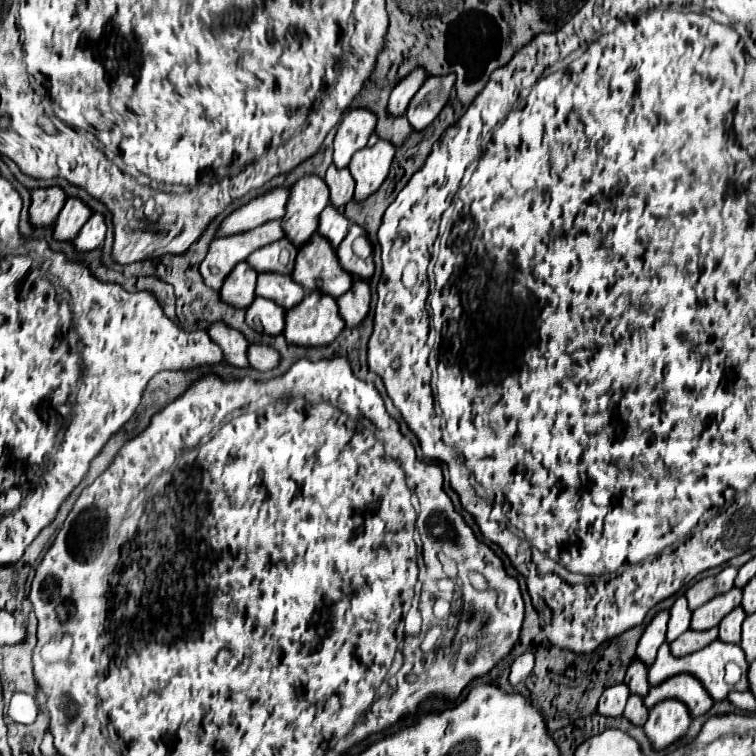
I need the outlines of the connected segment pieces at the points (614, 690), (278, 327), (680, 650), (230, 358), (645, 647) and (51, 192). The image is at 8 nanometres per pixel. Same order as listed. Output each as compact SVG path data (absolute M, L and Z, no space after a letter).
M618 683L618 685L612 685L612 687L604 689L604 693L600 697L600 703L598 703L598 713L606 715L606 717L622 715L628 695L630 695L630 689L626 687L626 683Z
M256 297L246 309L246 323L258 333L280 335L284 329L284 309L270 299Z
M712 627L712 629L706 629L706 631L694 631L694 629L688 629L684 631L678 639L674 639L670 643L670 651L674 657L680 657L680 655L688 655L692 651L698 651L702 647L706 647L708 643L712 643L714 639L718 639L718 627Z
M216 321L208 327L208 335L222 349L224 359L228 363L232 363L236 367L248 367L248 359L246 359L248 341L238 329L226 325L224 321Z
M660 611L654 615L654 619L648 623L644 629L640 641L638 641L638 659L644 661L646 665L652 665L656 659L658 647L666 641L666 623L668 623L668 611Z
M46 187L32 191L32 205L30 205L30 221L34 227L50 225L56 221L60 209L66 203L66 193L62 187Z

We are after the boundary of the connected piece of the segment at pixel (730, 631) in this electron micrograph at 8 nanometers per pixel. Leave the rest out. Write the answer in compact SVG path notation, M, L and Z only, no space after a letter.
M736 607L734 611L730 611L730 615L726 615L720 621L720 639L724 643L740 643L740 631L742 631L742 623L746 619L746 613L742 607Z

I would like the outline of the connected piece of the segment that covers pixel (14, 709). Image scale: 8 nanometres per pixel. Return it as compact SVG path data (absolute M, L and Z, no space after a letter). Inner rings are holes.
M16 691L10 697L10 705L8 705L8 715L12 721L16 723L34 723L36 715L38 715L38 707L36 707L36 699L28 693Z

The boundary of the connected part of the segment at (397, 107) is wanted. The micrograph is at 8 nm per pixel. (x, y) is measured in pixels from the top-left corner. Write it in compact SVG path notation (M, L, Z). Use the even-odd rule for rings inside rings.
M414 69L410 71L402 81L398 81L398 85L394 87L392 95L390 95L390 101L388 101L388 111L396 117L396 115L402 115L410 103L410 99L414 97L414 93L420 89L420 85L426 81L426 71L420 69Z

